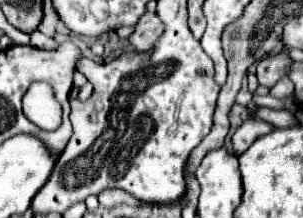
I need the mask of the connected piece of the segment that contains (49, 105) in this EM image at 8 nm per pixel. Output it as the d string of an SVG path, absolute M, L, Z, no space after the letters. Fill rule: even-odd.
M33 83L27 89L27 95L23 97L23 111L45 131L55 131L61 125L61 105L47 83Z

